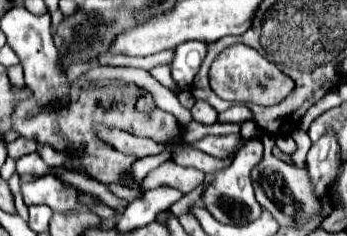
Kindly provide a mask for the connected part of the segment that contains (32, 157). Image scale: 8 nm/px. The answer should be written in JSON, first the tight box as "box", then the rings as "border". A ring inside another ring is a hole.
{"box":[16,152,54,176],"border":[[[34,152],[34,154],[28,154],[28,156],[20,156],[20,158],[16,160],[16,172],[18,172],[18,174],[30,174],[30,176],[54,174],[52,168],[46,166],[36,152]]]}

